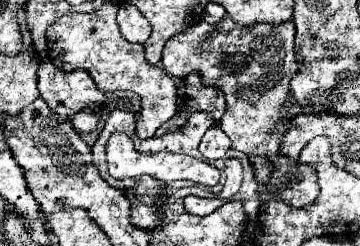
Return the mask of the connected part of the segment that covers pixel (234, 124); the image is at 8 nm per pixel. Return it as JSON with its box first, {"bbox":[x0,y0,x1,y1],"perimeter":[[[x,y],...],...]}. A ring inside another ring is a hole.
{"bbox":[162,16,318,208],"perimeter":[[[224,16],[216,26],[202,20],[182,32],[178,32],[178,36],[172,36],[166,42],[166,46],[162,50],[162,66],[170,76],[174,76],[178,80],[184,80],[190,72],[198,72],[204,86],[214,86],[224,94],[228,106],[226,106],[226,116],[222,116],[222,120],[220,120],[220,128],[232,140],[232,148],[244,152],[252,160],[256,178],[262,188],[260,200],[266,200],[266,196],[270,192],[278,192],[280,198],[284,198],[286,202],[290,202],[296,208],[304,208],[306,204],[312,204],[316,200],[318,182],[316,182],[314,170],[304,168],[304,166],[298,168],[296,162],[290,164],[290,160],[286,160],[286,156],[282,156],[278,152],[282,132],[286,132],[286,128],[288,128],[288,122],[282,122],[282,118],[278,116],[278,108],[282,108],[282,104],[290,92],[290,78],[294,78],[294,72],[298,72],[298,62],[296,62],[296,54],[294,54],[294,22],[292,20],[288,20],[284,24],[252,24],[252,26],[234,24],[230,20],[230,16]],[[230,54],[232,56],[240,54],[244,60],[240,60],[238,64],[228,64],[226,58]],[[296,168],[298,168],[298,184],[294,184],[292,188],[288,186],[286,190],[280,188],[280,184],[286,180],[286,174]]]}

